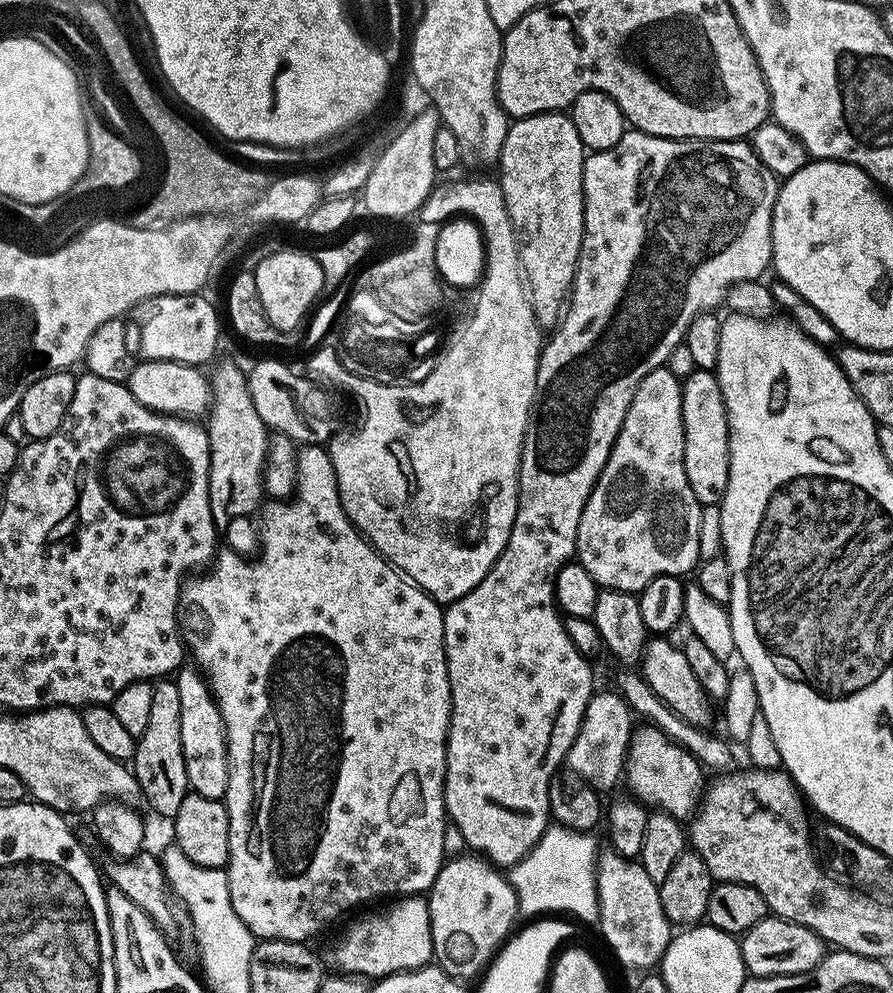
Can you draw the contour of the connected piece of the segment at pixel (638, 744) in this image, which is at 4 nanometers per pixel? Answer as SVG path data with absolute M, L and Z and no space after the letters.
M640 727L633 731L632 741L628 744L627 791L645 806L669 812L678 821L687 821L696 815L702 803L706 787L705 769L681 744L675 744L661 728Z

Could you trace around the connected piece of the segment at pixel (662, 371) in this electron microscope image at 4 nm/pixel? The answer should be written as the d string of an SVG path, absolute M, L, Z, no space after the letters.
M666 366L646 374L626 410L626 418L622 422L622 430L610 450L610 458L606 458L606 466L602 474L596 480L594 490L582 510L582 518L578 522L578 538L576 539L575 559L594 578L600 588L613 588L623 592L638 594L654 578L659 576L683 577L684 572L691 573L697 567L700 560L698 550L698 526L700 525L700 514L702 506L698 498L694 498L694 490L690 490L690 482L686 482L686 470L684 469L684 423L682 422L682 390L681 377L676 376Z

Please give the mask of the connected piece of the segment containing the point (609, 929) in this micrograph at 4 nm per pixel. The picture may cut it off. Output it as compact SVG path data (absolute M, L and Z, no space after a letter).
M611 846L605 847L596 857L596 897L600 903L600 915L598 917L598 925L600 924L600 932L604 935L604 940L608 943L610 951L616 955L616 960L624 968L648 968L644 970L652 970L659 965L663 958L664 951L667 949L668 943L671 942L674 935L674 925L668 921L666 914L662 910L662 898L660 897L660 890L650 878L650 874L646 874L646 870L636 860L628 860L622 854L618 854L611 848Z

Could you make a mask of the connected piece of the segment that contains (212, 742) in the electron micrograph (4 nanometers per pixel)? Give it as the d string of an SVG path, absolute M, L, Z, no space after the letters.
M184 666L175 673L182 701L182 758L186 758L189 789L202 798L223 800L228 789L228 747L224 737L224 719L207 679L195 667Z

